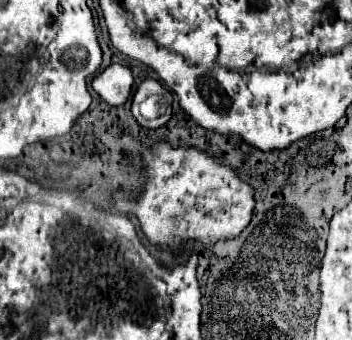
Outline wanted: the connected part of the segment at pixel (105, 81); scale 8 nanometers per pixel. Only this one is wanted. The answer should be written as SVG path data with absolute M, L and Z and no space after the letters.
M111 64L93 78L91 86L109 106L121 106L127 102L131 94L133 74L127 66Z

